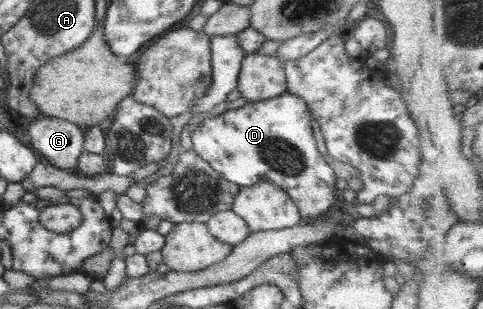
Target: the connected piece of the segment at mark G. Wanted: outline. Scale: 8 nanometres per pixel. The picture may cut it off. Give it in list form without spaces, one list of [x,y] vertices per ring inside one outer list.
[[[45,116],[27,126],[31,146],[53,167],[76,172],[84,149],[84,132],[79,124]]]

